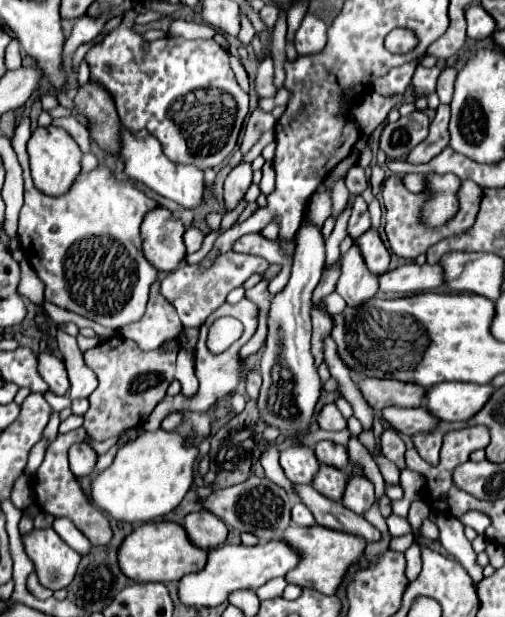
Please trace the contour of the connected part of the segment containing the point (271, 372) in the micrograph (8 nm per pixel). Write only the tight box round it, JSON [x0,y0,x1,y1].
[258,220,326,434]

